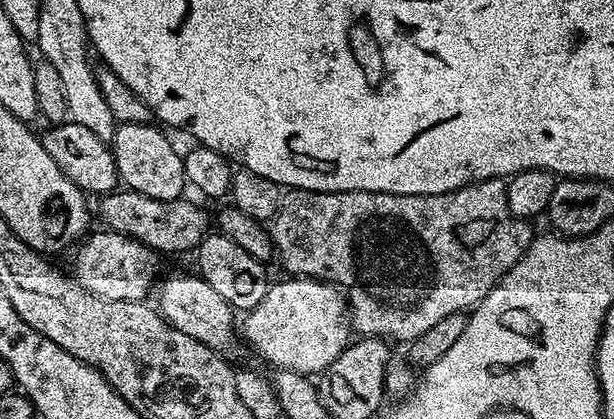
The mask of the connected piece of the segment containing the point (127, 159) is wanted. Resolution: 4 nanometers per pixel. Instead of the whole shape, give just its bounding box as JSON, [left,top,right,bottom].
[109,123,188,200]

